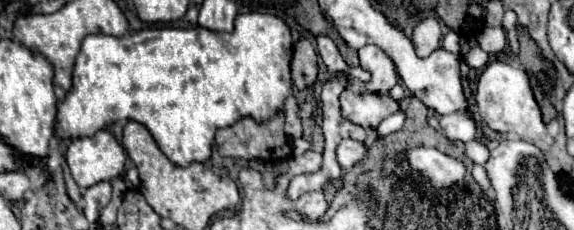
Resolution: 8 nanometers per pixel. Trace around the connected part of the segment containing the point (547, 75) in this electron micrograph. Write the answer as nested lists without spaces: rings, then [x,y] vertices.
[[[518,27],[518,41],[520,41],[518,59],[530,77],[530,87],[542,109],[542,117],[548,123],[558,115],[554,109],[554,83],[556,83],[554,65],[540,53],[540,47],[534,43],[526,27]]]

